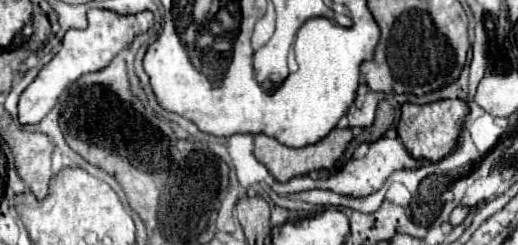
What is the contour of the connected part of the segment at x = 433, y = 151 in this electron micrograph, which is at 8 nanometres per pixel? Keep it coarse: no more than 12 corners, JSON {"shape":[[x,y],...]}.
{"shape":[[466,101],[404,103],[398,135],[414,159],[444,159]]}

